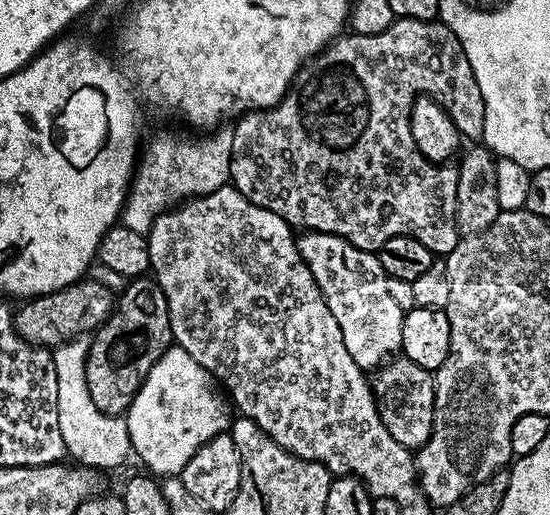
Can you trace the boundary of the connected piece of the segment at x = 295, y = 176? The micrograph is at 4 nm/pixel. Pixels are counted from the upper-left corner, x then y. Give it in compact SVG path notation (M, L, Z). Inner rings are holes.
M395 18L394 23L388 29L384 29L384 33L372 33L371 35L355 35L353 33L343 33L329 43L325 49L319 51L318 54L305 63L296 73L292 89L287 91L286 96L277 103L276 106L263 110L261 113L250 113L241 120L242 127L246 131L250 131L246 135L246 139L242 139L234 147L234 160L230 163L230 179L229 182L234 186L238 192L242 194L247 201L257 207L268 209L272 213L276 213L280 217L284 217L286 222L293 225L295 228L305 229L307 232L323 231L325 235L338 235L341 239L346 239L352 245L356 245L361 251L377 252L378 248L384 245L384 241L388 241L392 237L400 237L407 235L416 241L420 241L420 245L424 245L435 255L435 257L445 257L452 253L452 249L456 249L459 241L458 222L456 221L456 185L458 184L458 172L453 166L439 165L430 163L422 156L420 149L416 149L416 141L412 141L412 129L410 128L410 110L419 95L427 95L428 98L436 100L437 103L443 107L448 113L448 117L452 117L452 121L456 125L456 129L467 139L474 139L470 141L481 140L484 133L484 93L480 93L480 85L476 85L476 73L472 73L472 65L468 65L468 57L464 53L464 45L460 45L460 41L456 37L456 33L452 33L452 29L448 29L448 25L444 25L440 21L416 21L415 19L400 19Z

